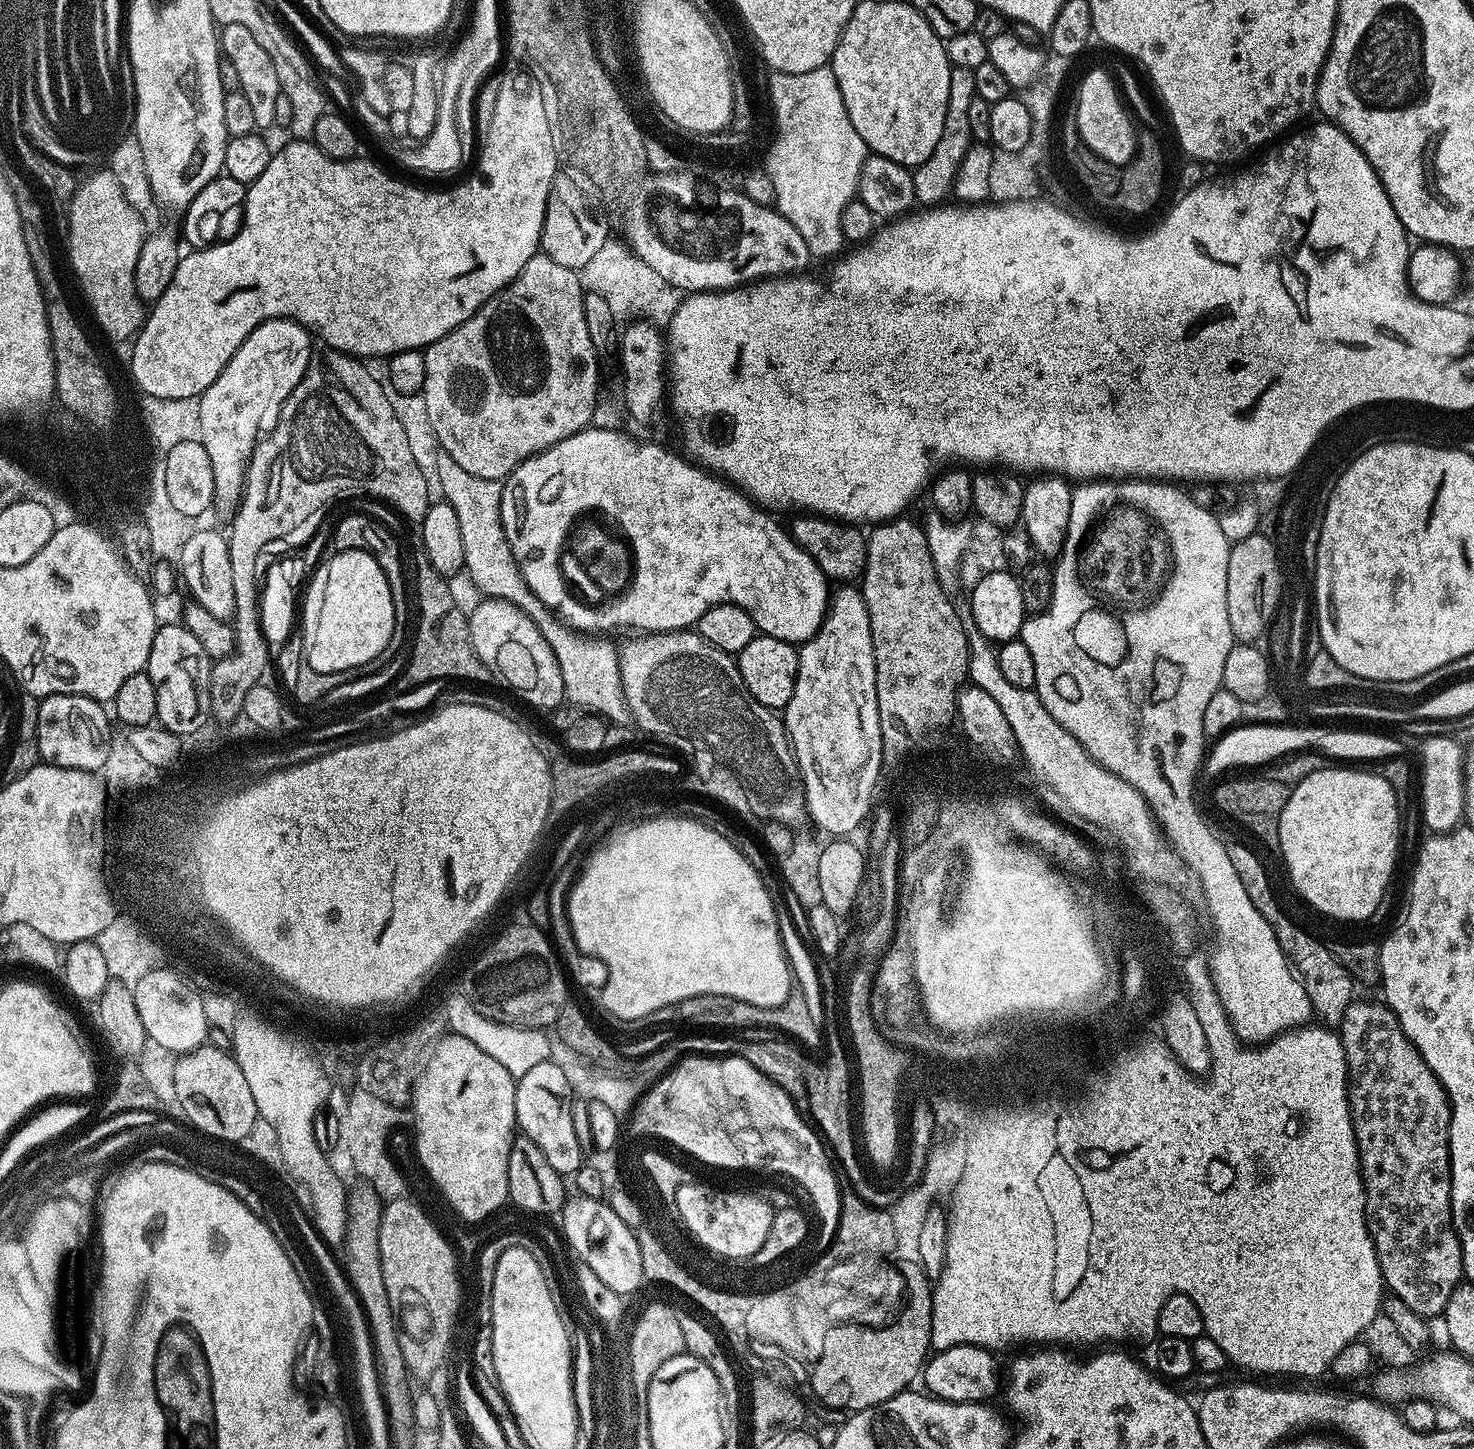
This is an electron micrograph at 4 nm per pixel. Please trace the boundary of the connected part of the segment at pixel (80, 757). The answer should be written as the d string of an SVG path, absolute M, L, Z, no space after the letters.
M52 695L43 697L36 722L37 744L45 763L59 768L101 771L106 765L111 739L105 708L88 696Z

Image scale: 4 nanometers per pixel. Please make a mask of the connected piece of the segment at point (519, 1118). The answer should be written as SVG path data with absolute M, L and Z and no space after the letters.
M551 1059L533 1066L516 1080L516 1122L519 1131L542 1150L546 1162L561 1174L575 1174L582 1165L582 1151L574 1134L571 1106L574 1099L568 1076Z

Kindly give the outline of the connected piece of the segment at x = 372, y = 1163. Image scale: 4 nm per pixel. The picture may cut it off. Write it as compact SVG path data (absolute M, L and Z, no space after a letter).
M357 1091L346 1110L346 1114L340 1117L339 1132L340 1142L336 1148L336 1168L340 1174L356 1174L362 1172L366 1176L378 1176L382 1174L380 1170L395 1171L395 1163L388 1153L388 1137L395 1131L402 1120L399 1110L392 1108L385 1103L379 1102L378 1098L363 1091Z

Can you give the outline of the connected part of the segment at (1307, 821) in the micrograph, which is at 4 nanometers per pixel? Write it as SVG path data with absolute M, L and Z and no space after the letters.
M1336 766L1340 768L1320 768L1309 776L1304 776L1288 793L1286 810L1282 810L1280 819L1280 846L1279 855L1284 855L1284 864L1288 867L1288 876L1292 879L1294 887L1300 891L1300 896L1319 915L1331 916L1334 920L1346 920L1349 922L1368 922L1373 919L1375 908L1389 895L1388 883L1392 880L1392 871L1396 868L1396 851L1400 848L1400 814L1402 807L1395 798L1395 790L1386 782L1379 771L1359 772L1356 766Z

